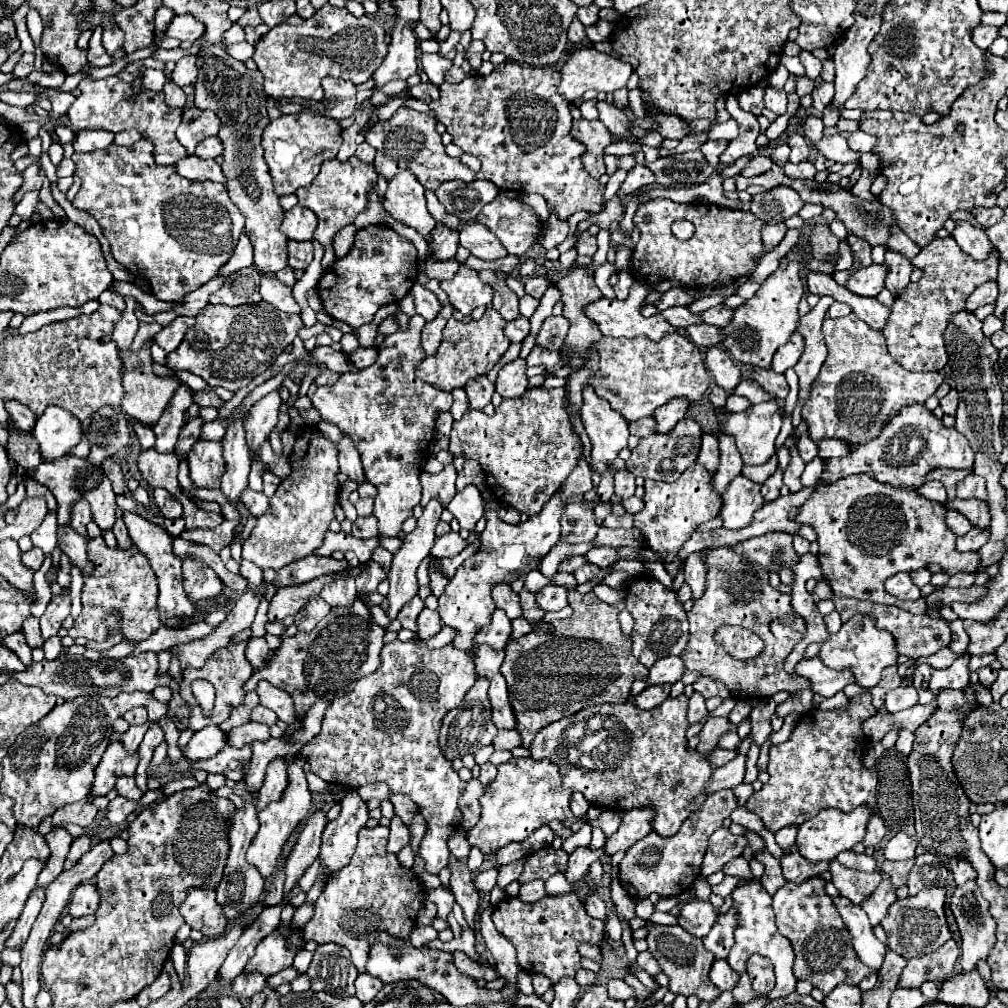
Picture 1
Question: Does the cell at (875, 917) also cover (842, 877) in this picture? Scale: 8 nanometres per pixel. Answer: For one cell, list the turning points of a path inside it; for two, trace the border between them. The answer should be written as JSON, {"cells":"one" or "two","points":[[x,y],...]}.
{"cells":"two","points":[[861,905],[873,893],[873,890],[875,890],[875,888],[877,888],[877,886],[879,886],[879,884],[881,883],[881,872]]}

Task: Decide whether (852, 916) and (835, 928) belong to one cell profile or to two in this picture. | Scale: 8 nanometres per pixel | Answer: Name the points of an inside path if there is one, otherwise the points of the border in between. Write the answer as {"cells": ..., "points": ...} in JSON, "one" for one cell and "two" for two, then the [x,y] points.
{"cells":"two","points":[[833,899],[847,930],[849,930],[852,940],[851,944],[858,961],[861,961],[862,965],[865,965],[868,969],[873,970],[873,973]]}

